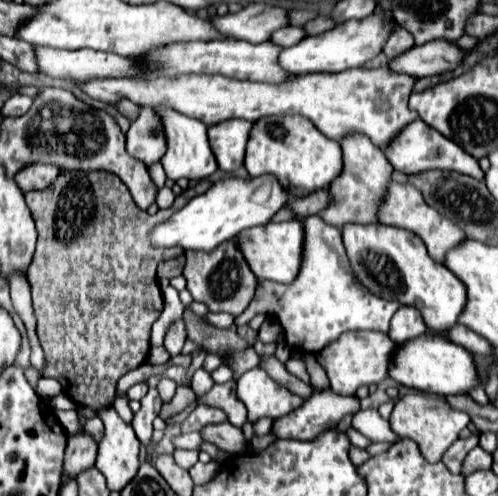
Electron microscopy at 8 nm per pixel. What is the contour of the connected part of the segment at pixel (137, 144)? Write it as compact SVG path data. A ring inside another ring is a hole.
M143 108L139 118L131 122L127 132L127 152L143 164L155 164L165 152L163 128L159 128L159 116L151 108Z

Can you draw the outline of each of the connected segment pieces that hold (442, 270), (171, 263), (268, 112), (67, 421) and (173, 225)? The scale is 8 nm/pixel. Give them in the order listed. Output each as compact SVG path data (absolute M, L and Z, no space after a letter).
M345 224L343 244L355 268L355 276L373 294L419 308L429 332L447 334L457 324L467 304L467 288L447 266L429 258L423 240L413 232L385 224L371 224L371 228L363 228L363 224Z
M177 256L177 258L171 258L171 260L165 260L159 264L157 268L157 276L159 278L175 278L175 276L181 276L183 274L183 266L185 266L185 256Z
M351 68L337 74L317 72L303 76L289 76L285 82L249 82L233 80L225 76L179 76L179 80L109 80L97 78L85 84L77 84L87 96L115 104L127 96L139 106L167 104L181 114L203 120L207 126L219 124L231 118L243 118L257 122L263 116L293 116L301 114L309 118L319 132L327 138L341 142L349 134L367 136L377 148L387 150L397 134L411 124L417 114L409 112L407 100L413 90L415 78L407 74L393 74L387 68L367 70Z
M57 410L55 414L57 414L61 426L63 426L67 432L79 432L81 424L79 424L79 420L77 420L77 412L75 412L75 410Z
M259 176L259 178L225 178L215 182L205 194L195 196L181 210L177 210L169 220L157 224L149 232L149 240L153 248L171 248L177 246L181 250L213 250L221 242L235 238L239 232L265 226L271 216L283 208L283 200L287 200L287 192L279 188L275 176Z

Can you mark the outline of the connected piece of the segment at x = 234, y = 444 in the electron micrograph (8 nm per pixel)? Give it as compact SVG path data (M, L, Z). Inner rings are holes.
M231 422L207 426L207 428L201 430L201 436L227 454L237 454L237 452L247 450L247 440L245 440L241 428L233 426Z

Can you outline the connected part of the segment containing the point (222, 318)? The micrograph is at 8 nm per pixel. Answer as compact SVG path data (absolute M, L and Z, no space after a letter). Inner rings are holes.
M207 312L203 316L203 320L207 320L211 326L215 324L215 328L229 328L229 326L233 326L233 316L231 314L213 314L213 312Z

